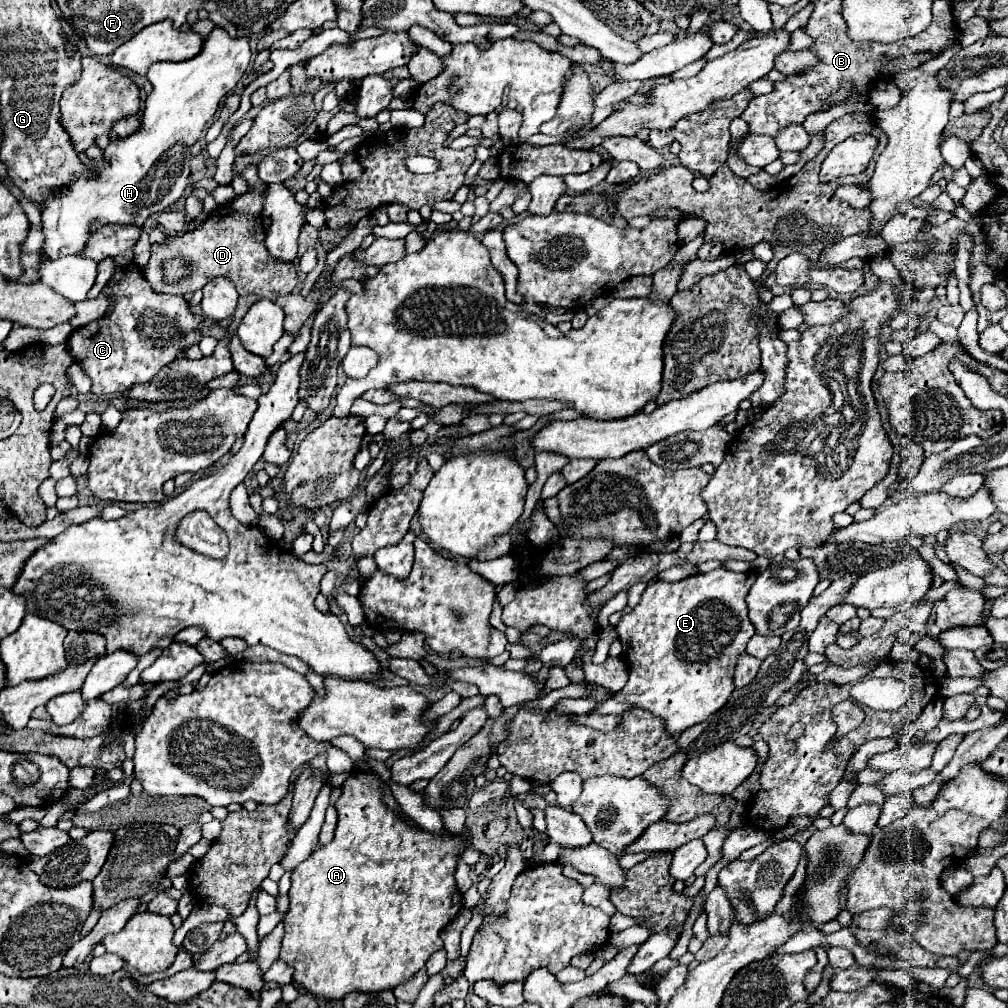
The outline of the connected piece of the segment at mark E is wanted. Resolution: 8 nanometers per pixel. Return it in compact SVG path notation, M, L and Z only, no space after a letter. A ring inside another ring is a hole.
M720 566L720 568L712 570L712 572L706 572L706 574L698 572L698 574L694 574L694 576L688 576L688 578L684 578L684 580L672 582L672 584L670 584L670 582L652 582L652 584L648 584L646 590L644 590L644 594L642 594L640 604L638 604L630 614L626 614L626 616L620 620L620 624L616 626L618 638L620 638L622 646L624 646L622 660L630 664L630 676L628 676L626 686L616 694L614 700L618 700L618 702L630 702L630 704L634 704L634 706L638 706L638 708L644 708L644 710L650 710L652 714L658 714L658 716L666 722L668 732L672 732L672 734L674 734L674 732L684 732L686 728L690 728L690 726L694 726L694 724L700 724L700 722L704 722L708 716L712 716L714 712L718 712L718 710L728 702L730 694L734 692L734 666L736 666L736 656L740 656L740 652L746 650L748 640L750 640L752 634L756 632L754 626L752 626L752 622L750 622L750 618L748 618L748 606L746 606L746 600L744 600L746 594L748 594L748 590L750 590L752 584L756 582L756 578L758 578L756 572L732 572L732 570L724 568L724 566Z

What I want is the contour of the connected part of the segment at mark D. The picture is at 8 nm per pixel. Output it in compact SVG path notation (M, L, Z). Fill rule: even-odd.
M248 166L242 174L248 184L250 190L238 198L234 198L228 204L220 204L212 210L210 218L196 230L186 232L184 236L168 236L166 244L154 244L152 246L152 260L148 266L144 266L144 276L146 280L152 284L152 288L156 292L166 292L166 294L192 294L194 290L206 286L214 276L226 276L234 282L234 286L238 288L240 300L238 300L238 308L234 312L234 324L228 328L228 332L236 332L242 316L248 312L248 308L258 302L260 298L268 298L272 302L276 302L278 296L286 296L294 290L294 286L298 284L298 274L294 264L280 264L280 260L272 260L272 256L268 256L268 250L264 246L264 226L262 226L262 200L264 194L262 190L266 188L264 182L260 182L256 166ZM180 256L182 260L186 260L188 264L194 264L196 272L192 272L192 276L188 280L184 280L184 284L178 284L176 288L168 288L162 282L160 276L160 268L162 262L168 258Z

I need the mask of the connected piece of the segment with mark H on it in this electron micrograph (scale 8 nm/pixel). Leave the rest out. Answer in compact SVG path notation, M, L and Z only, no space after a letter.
M214 28L204 42L200 56L186 62L158 62L146 72L152 92L144 102L140 128L118 140L110 140L104 148L104 166L88 164L92 178L78 176L72 186L42 200L42 232L44 244L38 252L22 254L22 274L18 282L34 284L40 280L40 264L68 254L80 254L88 238L102 224L144 226L144 222L158 212L174 206L188 188L190 176L190 146L194 146L206 126L216 114L220 100L232 92L250 64L248 38L232 38L224 28Z

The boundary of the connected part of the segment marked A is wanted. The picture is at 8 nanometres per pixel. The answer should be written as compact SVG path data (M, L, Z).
M352 770L348 780L342 786L342 796L336 802L336 810L338 810L338 826L334 832L332 842L328 842L326 846L318 846L312 850L312 854L294 870L292 874L292 882L294 886L290 888L288 896L290 896L290 910L284 918L284 940L282 940L282 952L280 958L288 964L292 964L294 968L294 980L298 984L302 984L308 992L316 994L316 996L324 996L328 1000L340 1000L344 998L348 992L352 992L352 988L360 988L362 992L376 992L376 988L394 988L396 984L400 984L400 980L408 980L408 976L412 976L412 972L416 972L416 968L422 968L426 964L426 960L436 952L442 950L442 940L440 940L440 930L454 920L454 916L458 914L458 908L462 908L462 894L456 888L456 880L454 880L454 872L458 866L458 858L462 854L462 850L466 848L466 840L464 836L452 836L450 832L442 832L442 834L432 834L412 822L408 822L406 818L398 816L394 810L390 810L384 804L384 788L382 782L370 774L370 772L362 772L362 770Z

